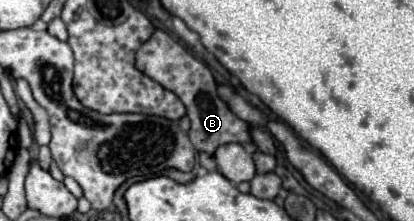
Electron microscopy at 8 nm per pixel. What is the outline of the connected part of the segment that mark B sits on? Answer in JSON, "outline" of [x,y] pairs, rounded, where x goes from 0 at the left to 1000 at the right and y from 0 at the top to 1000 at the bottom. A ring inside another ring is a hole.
{"outline":[[[377,136],[357,190],[348,190],[333,235],[329,235],[329,308],[338,326],[348,326],[353,344],[362,344],[367,362],[386,371],[401,407],[415,407],[449,480],[454,498],[454,534],[464,552],[459,570],[459,633],[469,652],[469,670],[478,688],[502,688],[517,697],[517,679],[531,652],[551,652],[551,643],[575,643],[575,652],[594,652],[609,633],[604,588],[609,561],[580,543],[556,489],[551,471],[527,434],[527,389],[522,362],[507,326],[507,308],[483,281],[478,262],[469,262],[464,244],[454,244],[411,154],[401,154],[396,136]]]}

